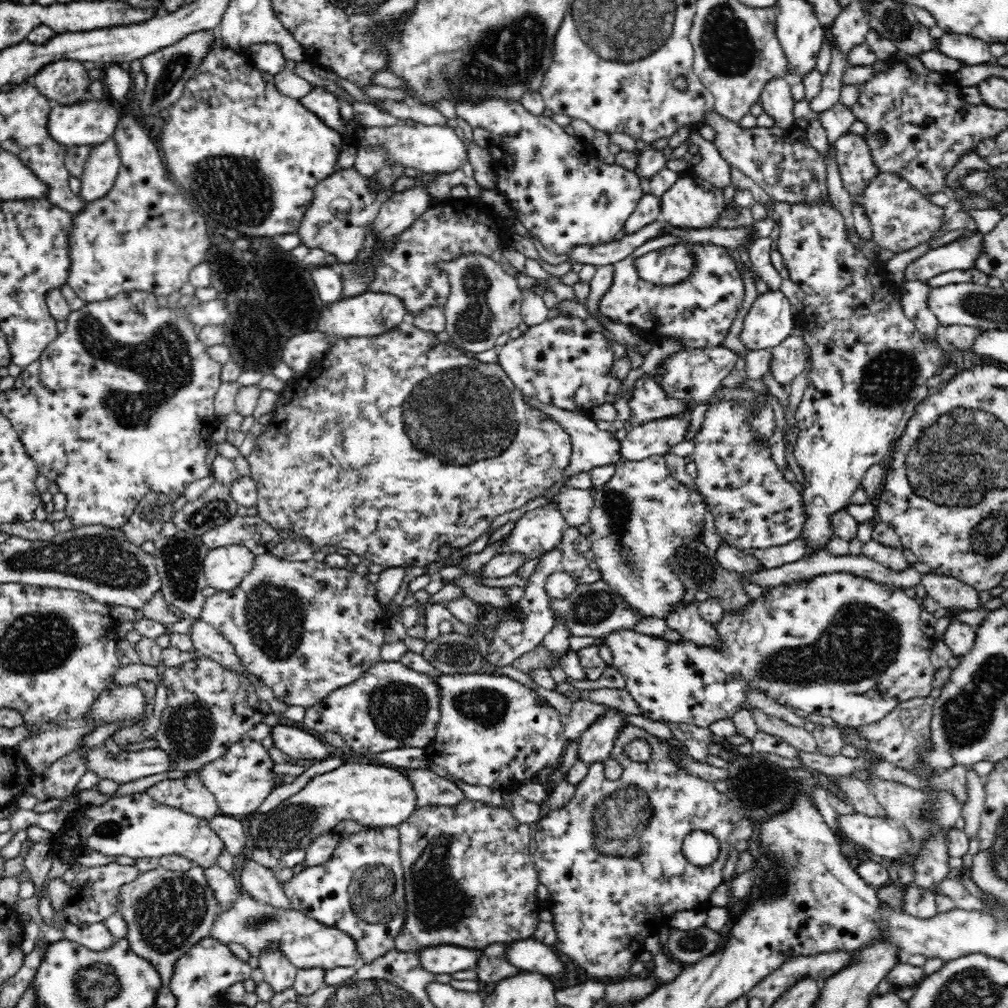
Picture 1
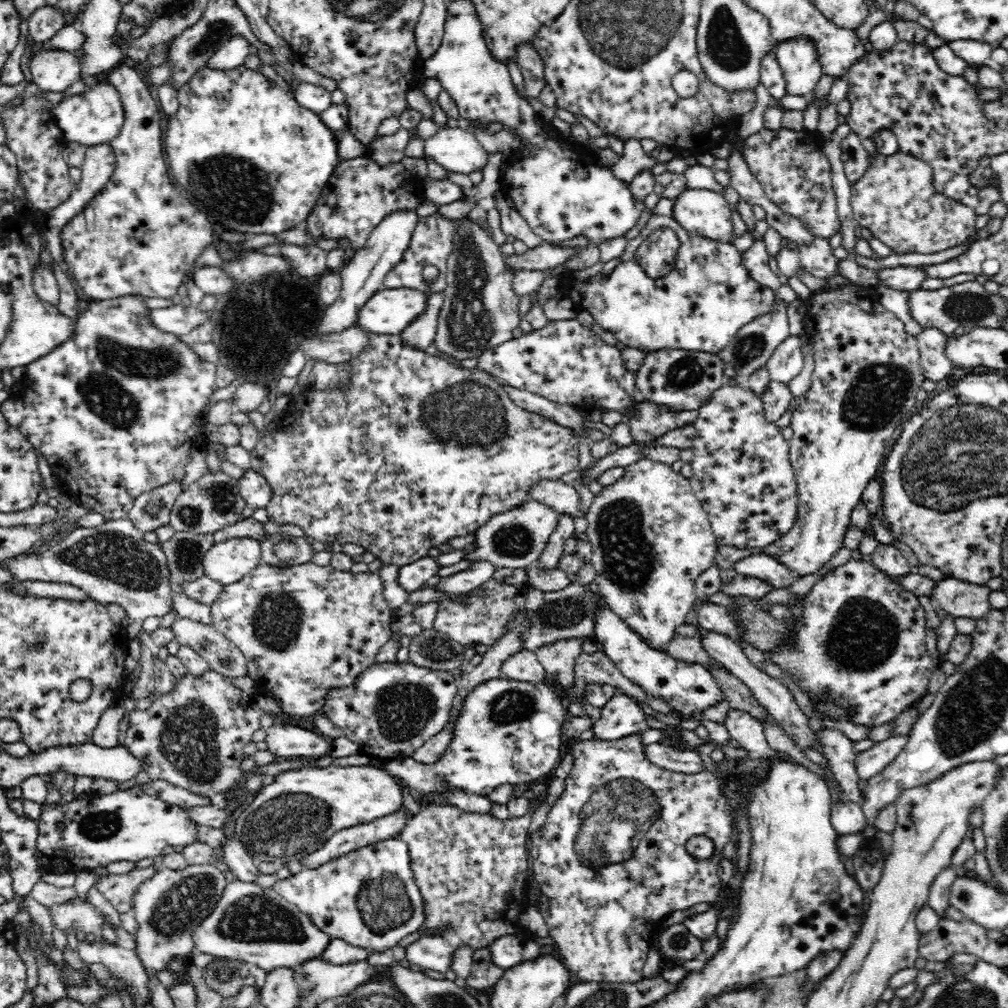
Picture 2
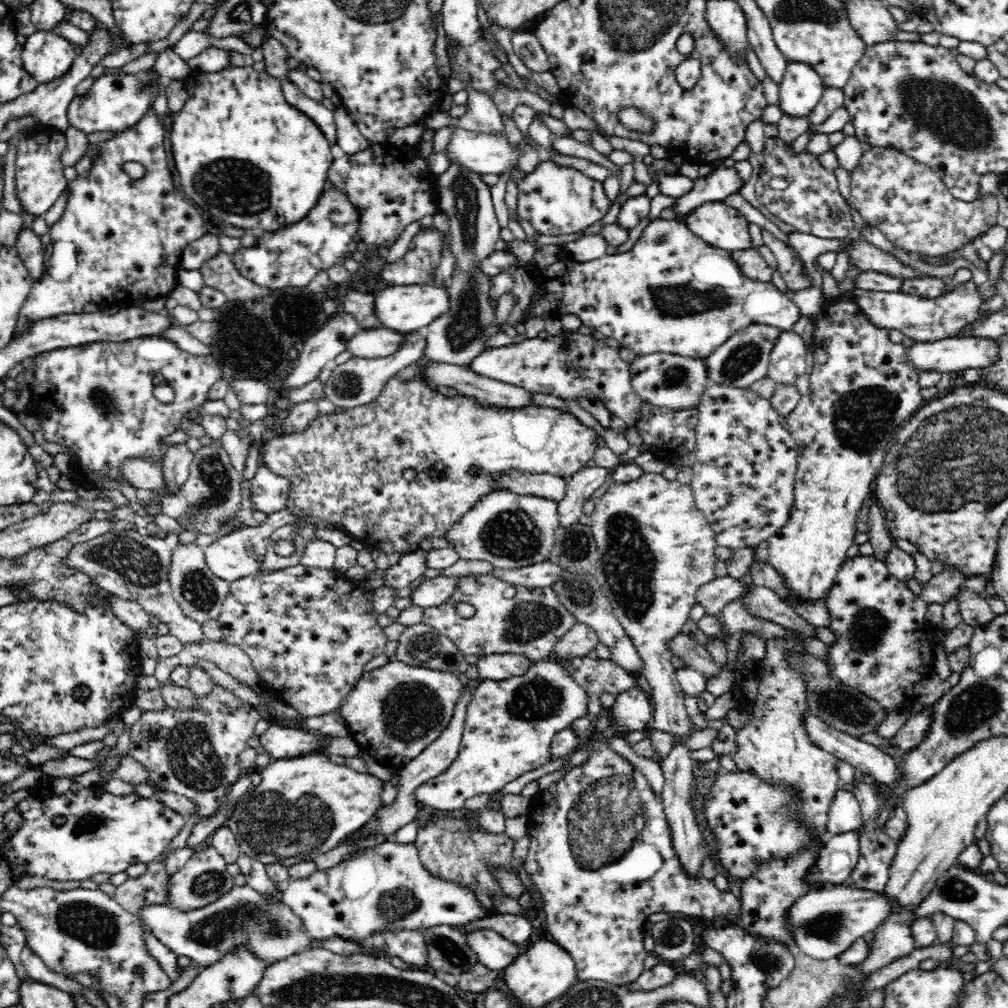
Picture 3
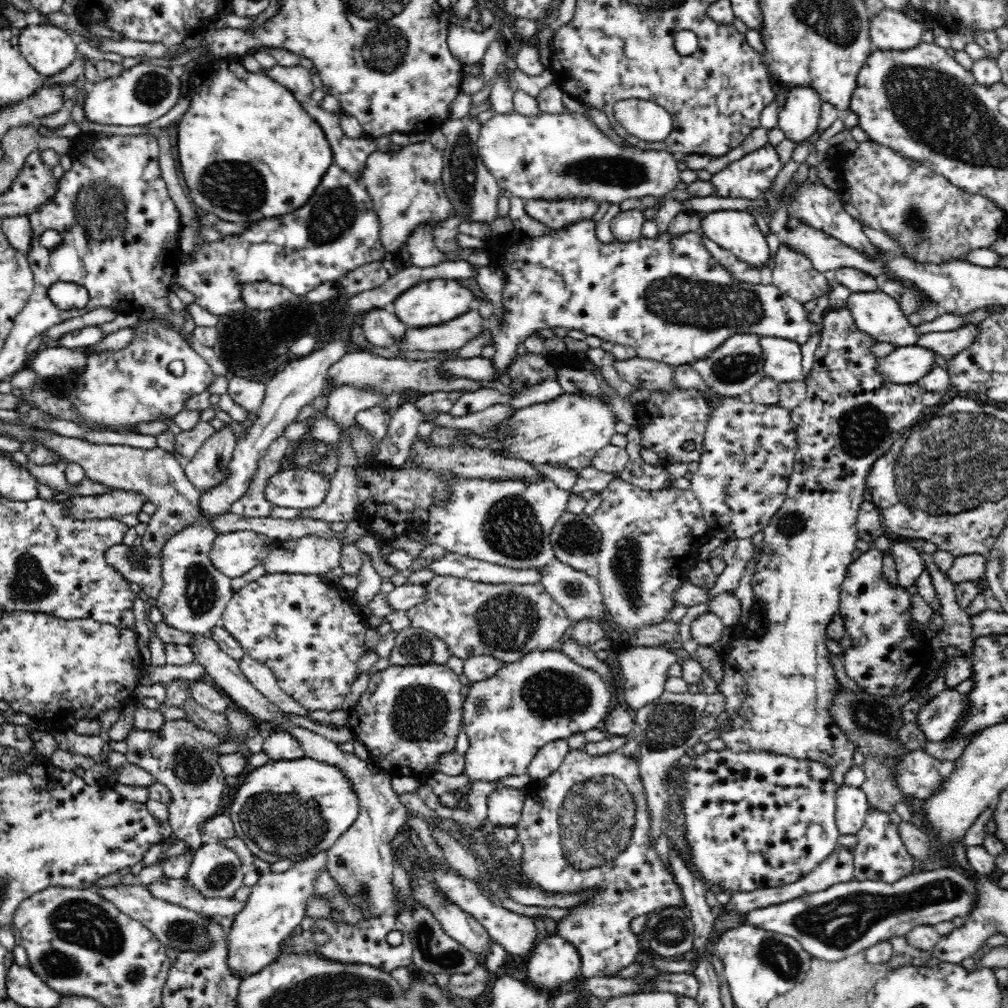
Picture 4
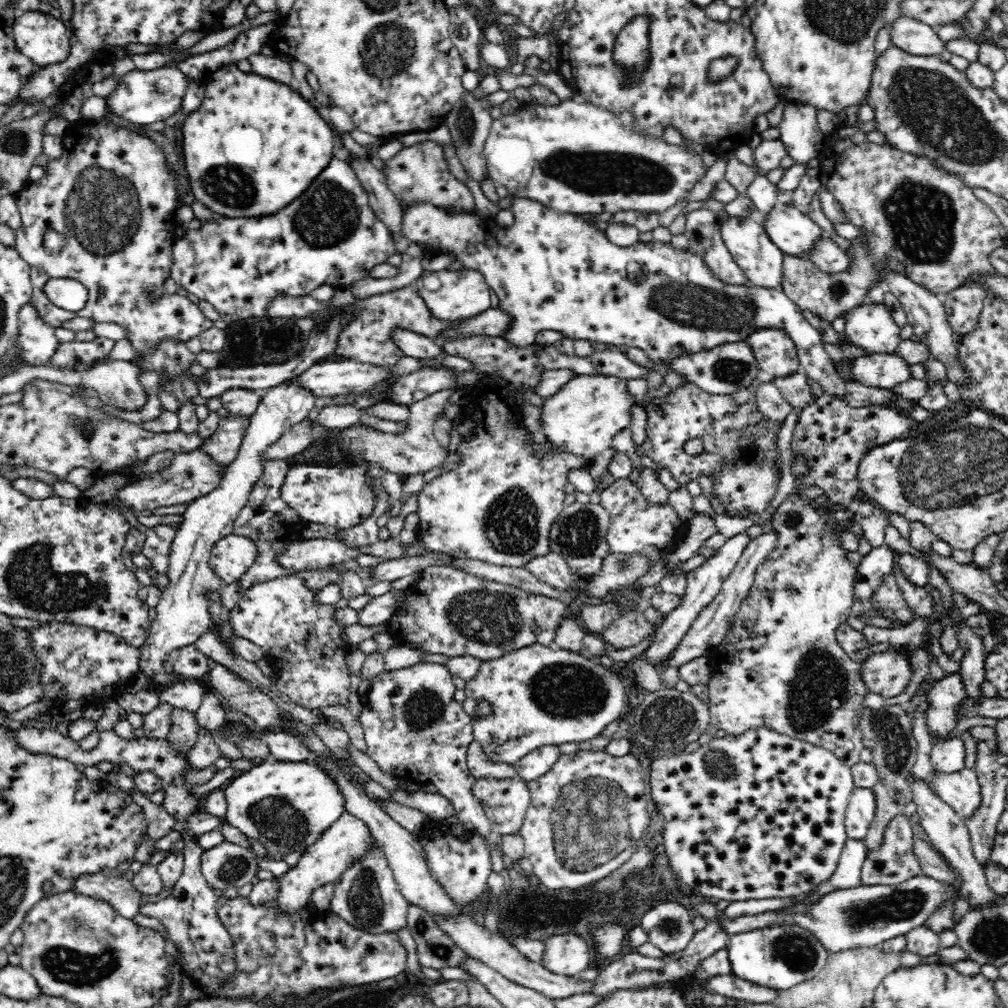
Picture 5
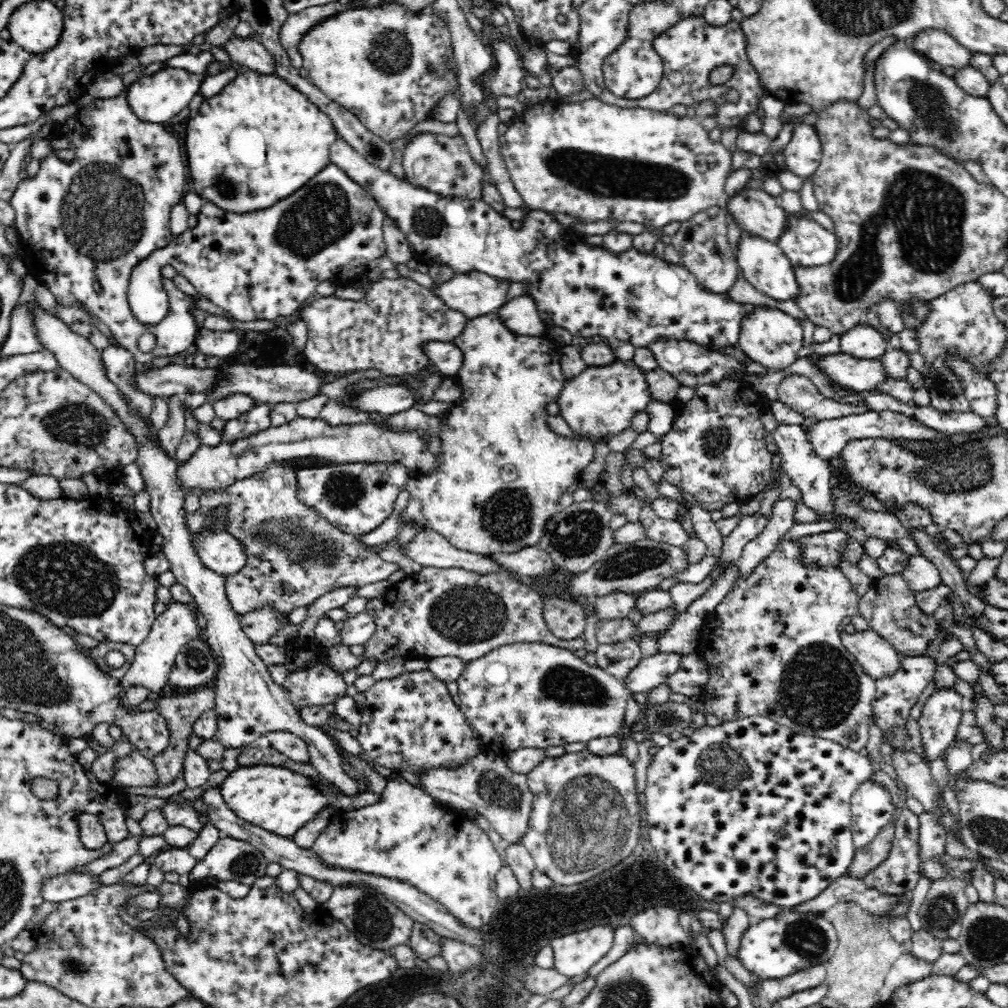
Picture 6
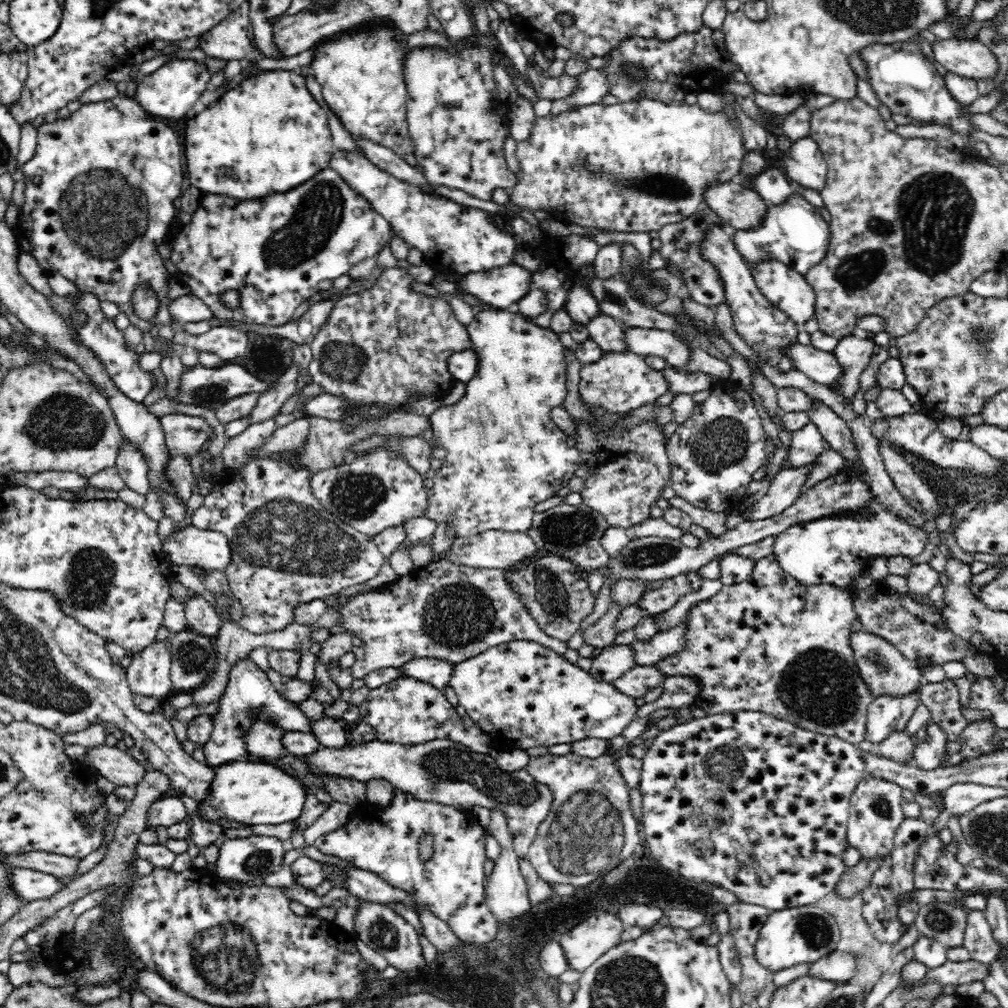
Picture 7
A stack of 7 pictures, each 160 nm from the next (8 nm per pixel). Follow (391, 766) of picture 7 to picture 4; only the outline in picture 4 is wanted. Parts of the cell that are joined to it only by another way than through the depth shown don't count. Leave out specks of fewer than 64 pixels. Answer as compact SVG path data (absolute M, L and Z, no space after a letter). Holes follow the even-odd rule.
M500 787L488 796L488 820L494 826L514 827L521 819L525 792L514 787Z

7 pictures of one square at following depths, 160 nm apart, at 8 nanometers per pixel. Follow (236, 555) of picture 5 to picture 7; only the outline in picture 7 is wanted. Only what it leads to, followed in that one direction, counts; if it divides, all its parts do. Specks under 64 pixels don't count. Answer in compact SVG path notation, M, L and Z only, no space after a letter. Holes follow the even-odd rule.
M193 525L186 526L184 530L174 531L164 542L163 552L169 563L202 567L206 571L224 571L232 564L232 548L226 536L216 530L199 530Z

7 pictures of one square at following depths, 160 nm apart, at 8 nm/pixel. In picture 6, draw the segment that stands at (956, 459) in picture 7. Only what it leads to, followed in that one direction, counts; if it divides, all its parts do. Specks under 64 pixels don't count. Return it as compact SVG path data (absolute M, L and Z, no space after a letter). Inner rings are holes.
M866 411L862 414L852 414L850 416L842 416L842 418L826 419L818 421L808 432L808 440L812 443L814 452L826 460L832 458L834 454L838 454L846 446L847 442L861 438L882 437L888 440L896 440L897 438L905 438L906 440L926 440L926 438L944 438L944 433L930 429L916 419L909 419L904 415L884 411Z

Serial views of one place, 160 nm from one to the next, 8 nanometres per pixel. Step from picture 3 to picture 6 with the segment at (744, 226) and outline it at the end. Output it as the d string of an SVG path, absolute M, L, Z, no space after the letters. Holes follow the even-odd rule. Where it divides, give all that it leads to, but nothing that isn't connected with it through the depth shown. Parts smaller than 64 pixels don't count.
M742 229L736 250L736 262L739 270L754 288L776 300L794 301L798 294L798 283L794 279L792 263L786 258L780 245Z

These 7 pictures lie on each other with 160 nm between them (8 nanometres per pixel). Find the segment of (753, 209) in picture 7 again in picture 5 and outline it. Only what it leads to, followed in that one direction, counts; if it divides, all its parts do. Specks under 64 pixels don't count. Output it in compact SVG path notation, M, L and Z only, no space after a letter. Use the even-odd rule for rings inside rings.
M776 204L762 222L772 242L784 254L809 258L815 244L825 236L820 226L794 206Z

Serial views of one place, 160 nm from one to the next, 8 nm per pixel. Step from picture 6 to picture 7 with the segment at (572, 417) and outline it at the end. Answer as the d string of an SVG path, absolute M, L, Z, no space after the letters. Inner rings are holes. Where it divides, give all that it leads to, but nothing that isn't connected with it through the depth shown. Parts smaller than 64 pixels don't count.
M603 353L602 358L589 365L583 365L579 372L578 399L590 410L598 408L608 413L628 414L638 407L653 403L656 398L666 394L666 381L662 371L646 365L642 355L627 353Z

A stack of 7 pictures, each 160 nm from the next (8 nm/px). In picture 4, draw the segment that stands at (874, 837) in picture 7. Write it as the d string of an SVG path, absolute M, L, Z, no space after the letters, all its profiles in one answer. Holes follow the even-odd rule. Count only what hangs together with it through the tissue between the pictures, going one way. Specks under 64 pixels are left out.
M842 785L836 790L835 819L838 833L855 835L869 812L869 802L861 787Z

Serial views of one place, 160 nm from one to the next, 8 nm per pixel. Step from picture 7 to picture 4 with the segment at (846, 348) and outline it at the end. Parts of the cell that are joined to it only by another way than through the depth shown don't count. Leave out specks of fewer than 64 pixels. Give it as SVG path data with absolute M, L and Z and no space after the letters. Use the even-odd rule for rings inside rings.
M882 290L869 293L853 292L848 296L845 306L850 309L858 329L877 342L890 342L895 347L912 346L924 336L916 332L916 326L912 326L908 321L900 303Z

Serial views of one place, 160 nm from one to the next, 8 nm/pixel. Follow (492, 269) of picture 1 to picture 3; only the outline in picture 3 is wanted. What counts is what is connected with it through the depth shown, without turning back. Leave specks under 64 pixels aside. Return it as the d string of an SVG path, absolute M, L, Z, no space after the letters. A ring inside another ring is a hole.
M452 165L448 169L435 178L435 184L438 187L439 208L446 211L450 219L450 240L447 245L450 245L448 251L454 255L456 266L452 270L451 283L446 287L448 293L448 310L444 314L440 314L433 322L425 328L427 345L424 354L431 358L432 361L444 364L465 365L470 364L482 351L485 351L488 346L486 342L491 336L499 333L506 333L510 338L516 339L515 325L510 325L509 321L501 326L495 324L496 320L496 300L490 296L492 288L492 278L490 274L484 274L481 271L482 261L491 255L494 251L494 245L500 240L500 226L496 220L494 206L492 205L491 188L482 182L480 175L477 172L460 168L458 165Z

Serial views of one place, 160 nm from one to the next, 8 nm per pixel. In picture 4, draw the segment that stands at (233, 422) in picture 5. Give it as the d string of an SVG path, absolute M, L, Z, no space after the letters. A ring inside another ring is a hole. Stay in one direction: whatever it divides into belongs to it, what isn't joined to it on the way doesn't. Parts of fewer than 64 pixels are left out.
M228 424L222 430L214 431L189 460L183 461L188 481L202 494L224 482L229 476L229 462L232 460L237 440Z

